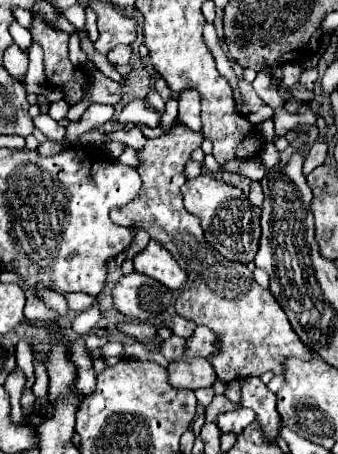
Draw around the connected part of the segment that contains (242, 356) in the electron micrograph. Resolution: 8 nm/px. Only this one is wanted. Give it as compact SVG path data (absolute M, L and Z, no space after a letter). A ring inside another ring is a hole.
M175 121L171 131L159 139L147 139L145 147L137 153L139 157L139 167L137 173L143 179L143 189L141 193L127 205L123 205L121 209L113 209L111 211L111 221L123 227L141 227L145 229L151 239L159 241L161 245L167 247L167 251L177 259L177 263L181 265L181 269L187 271L187 283L181 291L181 295L175 301L175 309L181 317L195 321L197 325L205 325L209 327L215 335L221 337L221 351L219 355L215 355L211 359L211 365L217 373L217 377L225 383L233 381L233 379L245 379L251 375L263 375L265 371L273 371L275 375L285 373L285 361L289 357L297 357L303 361L313 359L313 353L309 353L309 349L305 349L305 345L301 345L301 339L297 337L297 333L293 333L293 327L289 325L289 319L285 315L285 311L281 309L281 305L275 301L275 297L271 295L269 289L261 289L255 279L253 273L237 261L229 261L225 257L221 257L203 237L203 229L201 223L197 221L197 217L193 217L191 213L185 213L183 207L183 197L181 197L181 187L187 183L185 177L185 165L191 159L191 153L201 147L203 143L203 133L195 133L191 129L185 129L185 125L181 125L181 121Z

